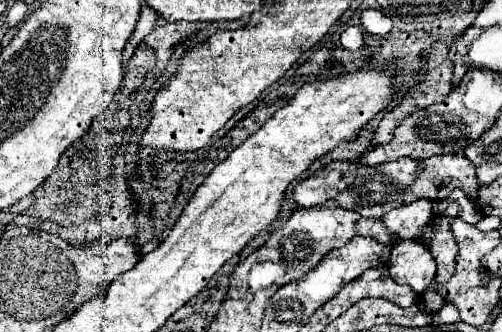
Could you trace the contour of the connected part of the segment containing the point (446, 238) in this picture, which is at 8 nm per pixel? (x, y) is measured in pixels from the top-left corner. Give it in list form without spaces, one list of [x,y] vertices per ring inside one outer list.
[[[451,201],[447,211],[437,219],[439,227],[433,233],[433,243],[429,245],[431,255],[437,261],[437,275],[435,281],[443,283],[445,279],[449,279],[453,275],[453,267],[455,267],[455,257],[457,257],[457,245],[453,243],[453,235],[449,231],[449,223],[453,223],[453,219],[457,217],[457,203]]]

